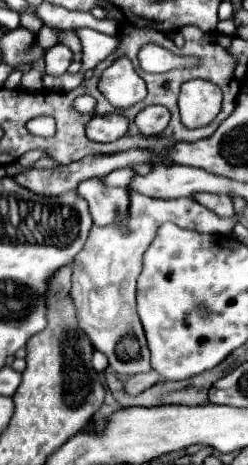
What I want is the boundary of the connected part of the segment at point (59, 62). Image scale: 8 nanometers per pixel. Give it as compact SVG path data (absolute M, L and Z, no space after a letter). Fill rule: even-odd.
M54 45L46 51L44 73L46 75L62 75L70 67L72 59L74 59L74 55L66 45Z

